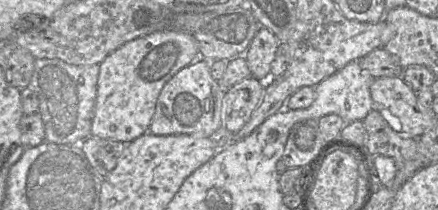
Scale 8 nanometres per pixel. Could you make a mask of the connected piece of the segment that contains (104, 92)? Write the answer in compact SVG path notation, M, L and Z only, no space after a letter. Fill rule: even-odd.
M162 31L129 41L109 54L99 65L97 96L91 124L91 135L130 143L149 131L158 96L164 85L182 68L199 57L194 38L185 32Z

